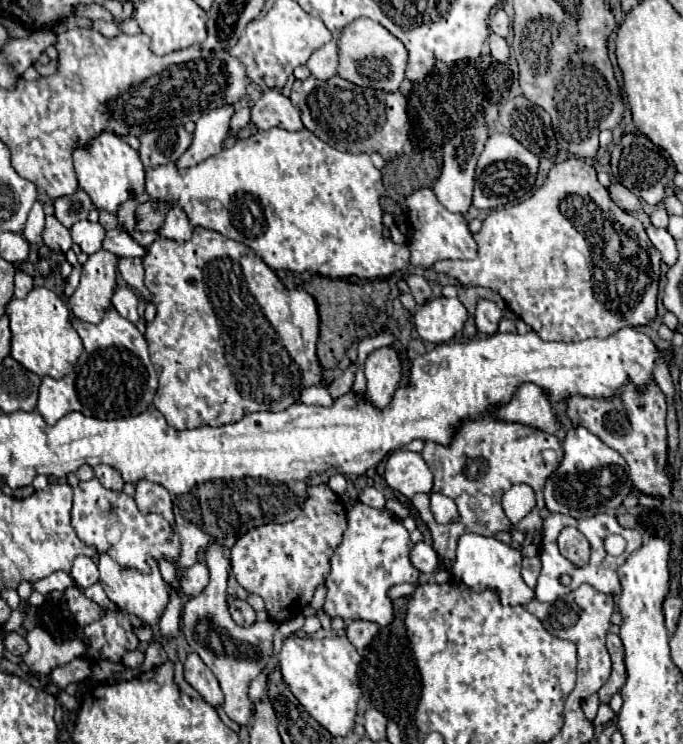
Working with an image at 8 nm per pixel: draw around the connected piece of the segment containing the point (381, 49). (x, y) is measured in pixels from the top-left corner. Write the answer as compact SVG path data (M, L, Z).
M357 18L341 30L339 38L339 70L337 74L357 86L383 92L397 92L405 80L407 48L385 26L369 18Z

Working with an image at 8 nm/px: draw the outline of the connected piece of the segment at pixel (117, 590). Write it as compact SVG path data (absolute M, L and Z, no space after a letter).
M99 556L101 586L103 586L105 594L109 596L109 600L115 602L121 610L127 610L129 614L135 614L147 626L153 628L153 626L159 624L159 618L161 618L165 606L169 604L169 588L159 574L159 566L153 560L149 560L149 564L153 568L151 574L141 574L137 570L121 570L119 564L115 560L111 560L109 556Z

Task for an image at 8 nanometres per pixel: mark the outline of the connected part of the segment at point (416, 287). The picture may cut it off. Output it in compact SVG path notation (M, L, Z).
M409 276L407 284L409 284L409 288L413 292L413 298L415 298L415 302L419 306L423 306L431 298L431 286L427 284L425 278L421 278L421 276Z

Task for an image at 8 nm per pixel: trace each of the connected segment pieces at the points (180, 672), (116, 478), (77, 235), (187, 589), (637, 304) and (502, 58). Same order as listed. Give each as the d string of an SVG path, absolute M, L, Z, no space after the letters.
M175 662L175 682L179 686L182 692L185 692L187 695L191 696L192 698L199 698L199 692L197 690L193 690L191 686L186 682L184 678L184 669L181 662Z
M99 464L95 466L95 476L101 480L101 484L105 484L105 488L117 488L123 490L123 478L119 474L119 470L107 466L107 464Z
M81 220L71 228L71 236L73 242L79 244L79 248L85 254L95 254L97 250L101 250L103 238L105 238L105 228L99 222L89 222L89 220Z
M203 562L193 564L189 572L183 572L181 576L181 592L185 596L197 596L207 584L209 584L209 570Z
M569 158L563 160L559 164L555 164L549 170L549 176L545 180L545 184L541 188L536 188L533 193L507 204L503 209L495 209L485 220L483 220L483 228L479 234L475 234L477 246L479 246L479 254L475 260L441 260L433 266L435 272L443 272L451 278L455 278L461 286L485 286L491 288L493 292L497 292L507 306L523 320L527 322L543 340L547 342L577 342L577 340L585 340L585 338L607 338L615 332L619 332L621 328L637 328L637 326L647 326L657 318L657 290L659 290L659 274L661 274L661 254L657 252L657 248L653 248L651 240L645 234L645 228L641 226L641 222L627 214L625 210L621 210L611 198L607 188L603 188L597 180L597 172L595 168L581 158Z
M491 34L489 36L489 44L491 44L491 56L499 62L507 62L509 60L509 44L505 38Z

